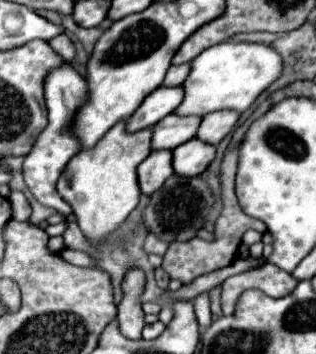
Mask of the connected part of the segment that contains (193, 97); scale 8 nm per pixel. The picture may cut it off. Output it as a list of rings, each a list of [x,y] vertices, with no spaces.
[[[221,42],[207,48],[191,60],[191,70],[181,84],[185,96],[175,116],[205,116],[209,112],[235,108],[235,112],[247,110],[257,96],[281,74],[281,56],[267,44],[249,42]]]

